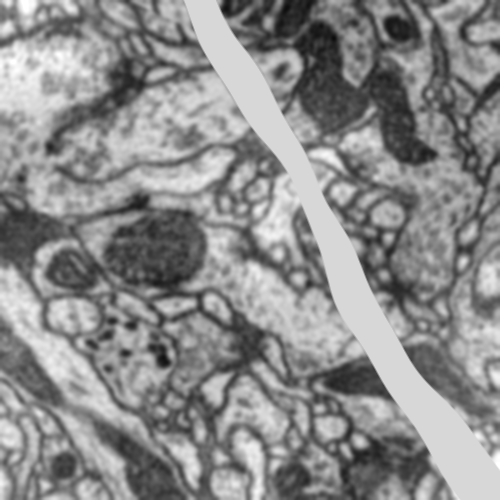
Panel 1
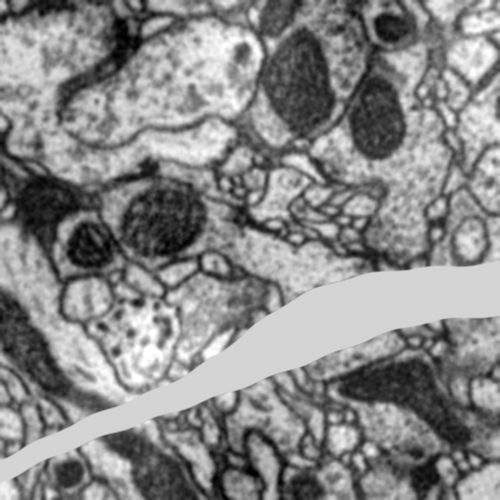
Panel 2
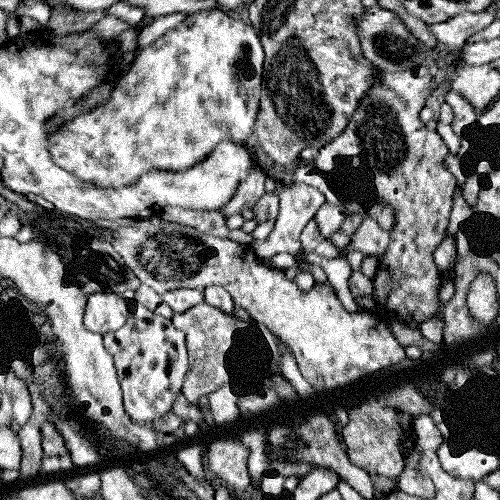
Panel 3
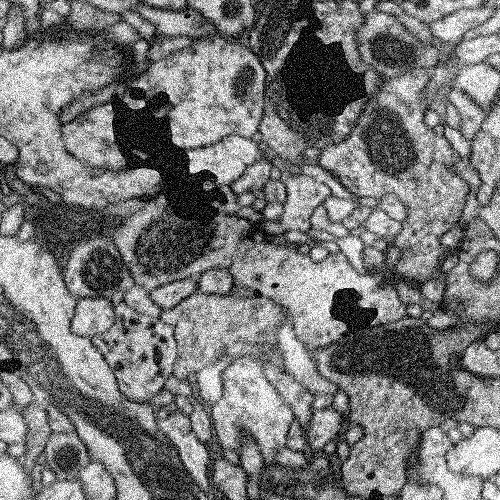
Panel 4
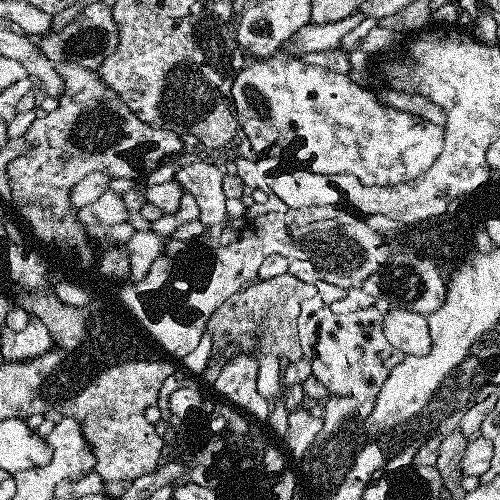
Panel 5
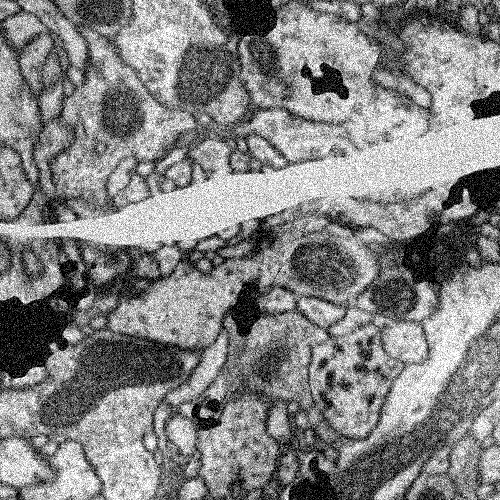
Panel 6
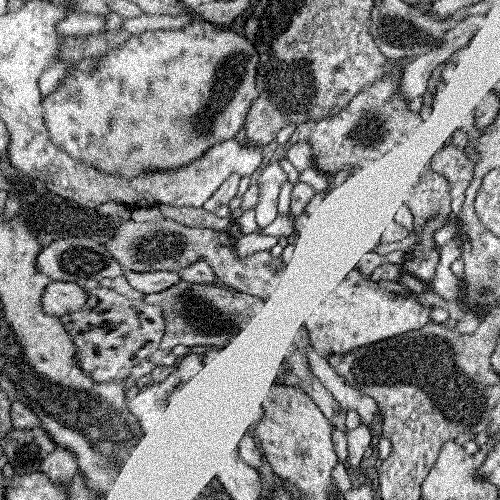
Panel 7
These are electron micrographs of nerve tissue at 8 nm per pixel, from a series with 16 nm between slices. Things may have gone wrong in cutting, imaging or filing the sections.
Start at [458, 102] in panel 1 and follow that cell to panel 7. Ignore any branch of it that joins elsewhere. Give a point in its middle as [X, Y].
[487, 107]

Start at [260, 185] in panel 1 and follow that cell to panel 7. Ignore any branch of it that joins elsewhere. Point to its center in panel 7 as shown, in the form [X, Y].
[249, 200]

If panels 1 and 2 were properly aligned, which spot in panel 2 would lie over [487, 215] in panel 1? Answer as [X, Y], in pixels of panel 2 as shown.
[453, 194]

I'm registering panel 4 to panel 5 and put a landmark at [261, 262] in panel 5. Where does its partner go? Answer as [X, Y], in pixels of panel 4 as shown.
[230, 272]

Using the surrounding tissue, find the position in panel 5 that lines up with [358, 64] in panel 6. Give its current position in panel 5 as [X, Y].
[353, 115]

